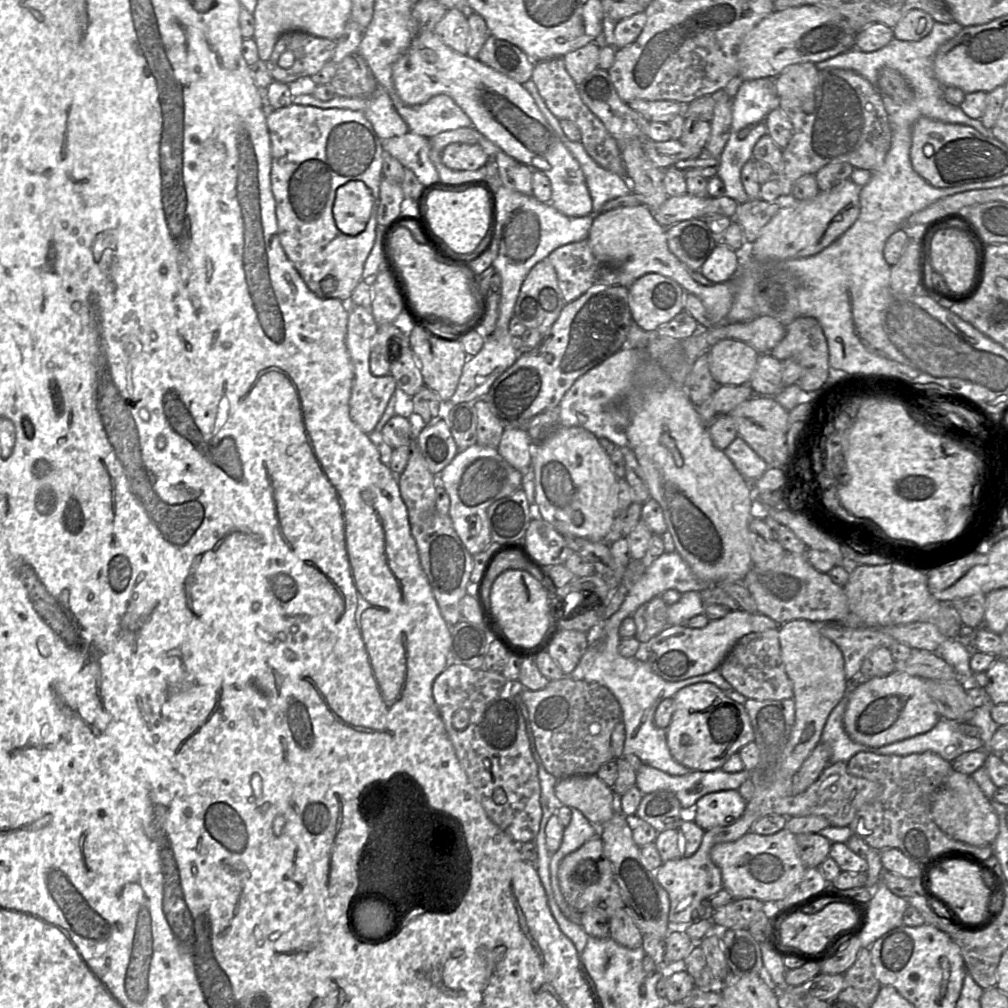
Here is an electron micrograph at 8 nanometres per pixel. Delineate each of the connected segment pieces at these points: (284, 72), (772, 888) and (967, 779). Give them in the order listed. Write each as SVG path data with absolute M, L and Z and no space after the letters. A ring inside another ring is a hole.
M287 31L274 45L267 69L273 81L285 84L317 73L329 61L335 41L320 38L303 31Z
M786 828L773 835L749 831L737 841L714 845L710 856L721 870L723 888L736 900L755 898L776 902L786 898L802 881L806 871L798 855L795 837Z
M954 771L932 795L931 817L950 837L973 846L991 846L999 833L999 818L979 785L971 775Z

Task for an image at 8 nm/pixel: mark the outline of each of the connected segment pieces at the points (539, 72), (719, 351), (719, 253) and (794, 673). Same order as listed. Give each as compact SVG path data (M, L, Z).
M561 57L535 62L531 79L549 110L560 120L567 119L575 123L581 131L587 153L601 167L622 178L628 178L626 166L617 141L608 132L602 121L591 112L581 99L578 85L565 68Z
M725 338L708 351L710 373L718 385L749 383L759 353L750 345Z
M716 245L700 272L713 283L728 281L734 275L738 266L735 250L726 245Z
M797 619L779 627L781 657L793 686L795 702L795 723L781 757L782 769L789 776L798 772L821 742L826 721L844 697L848 687L842 652L835 643L821 634L822 625L821 622Z

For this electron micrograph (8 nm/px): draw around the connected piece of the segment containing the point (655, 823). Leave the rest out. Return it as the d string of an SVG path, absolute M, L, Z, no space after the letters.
M660 790L643 796L635 816L661 833L679 829L681 810L682 806L674 793Z

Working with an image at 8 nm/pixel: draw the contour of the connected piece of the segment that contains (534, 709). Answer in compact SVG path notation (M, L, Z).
M564 676L562 679L551 680L542 690L523 689L520 696L528 711L537 752L547 772L558 780L578 775L595 775L603 764L614 759L611 737L616 725L622 721L622 710L607 687L597 682Z

